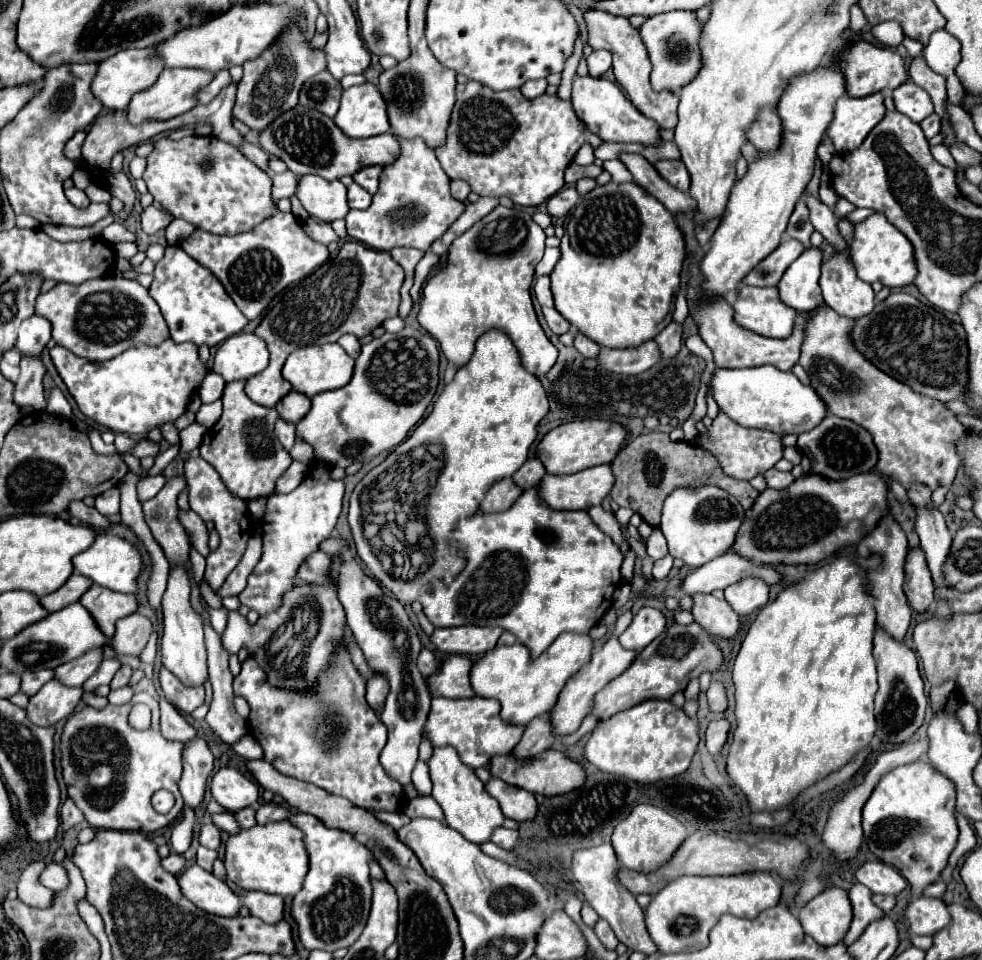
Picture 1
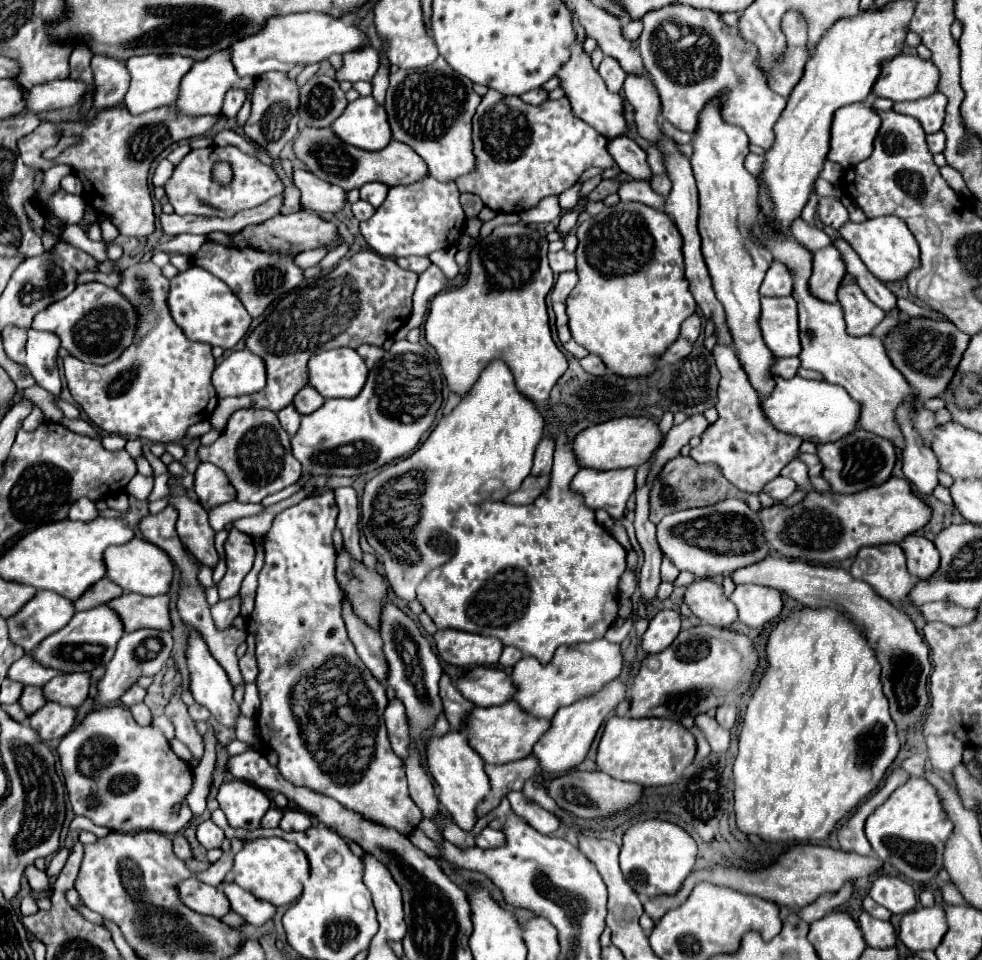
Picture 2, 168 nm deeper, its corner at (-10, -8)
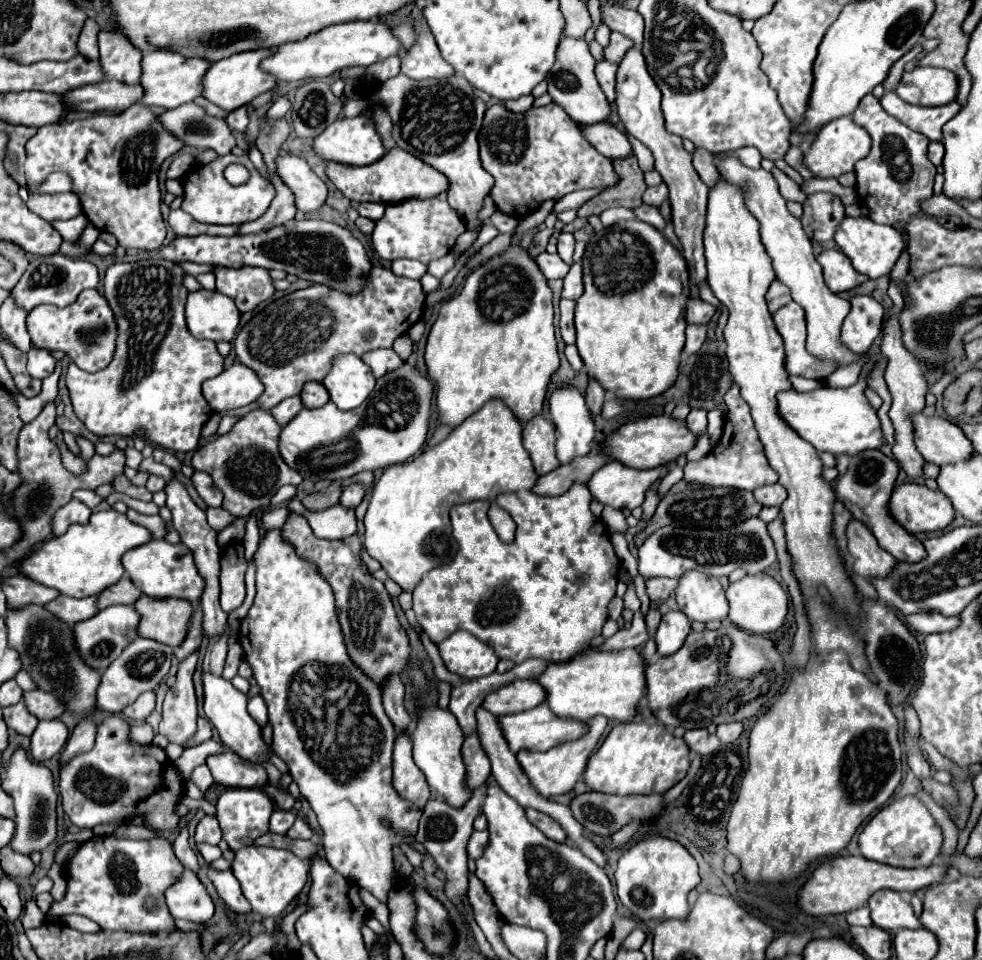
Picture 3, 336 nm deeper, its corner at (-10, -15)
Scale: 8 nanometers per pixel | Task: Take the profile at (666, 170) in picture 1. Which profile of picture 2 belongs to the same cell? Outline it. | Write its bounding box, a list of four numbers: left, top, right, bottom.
[650,174,672,198]

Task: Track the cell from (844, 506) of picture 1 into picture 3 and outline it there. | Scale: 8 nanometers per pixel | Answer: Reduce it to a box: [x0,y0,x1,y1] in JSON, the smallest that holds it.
[888,483,954,535]

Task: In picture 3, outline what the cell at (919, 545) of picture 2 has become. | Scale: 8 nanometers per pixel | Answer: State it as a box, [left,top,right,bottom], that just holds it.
[830,449,926,563]

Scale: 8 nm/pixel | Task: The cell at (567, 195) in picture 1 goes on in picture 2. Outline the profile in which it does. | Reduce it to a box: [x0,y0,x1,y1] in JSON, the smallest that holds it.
[558,210,578,240]

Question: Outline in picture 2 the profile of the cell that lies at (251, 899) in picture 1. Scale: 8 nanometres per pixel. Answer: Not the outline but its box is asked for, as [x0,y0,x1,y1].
[222,882,276,926]

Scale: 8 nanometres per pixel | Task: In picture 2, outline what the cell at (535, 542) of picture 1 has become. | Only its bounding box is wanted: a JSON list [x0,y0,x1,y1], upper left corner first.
[416,418,626,664]

